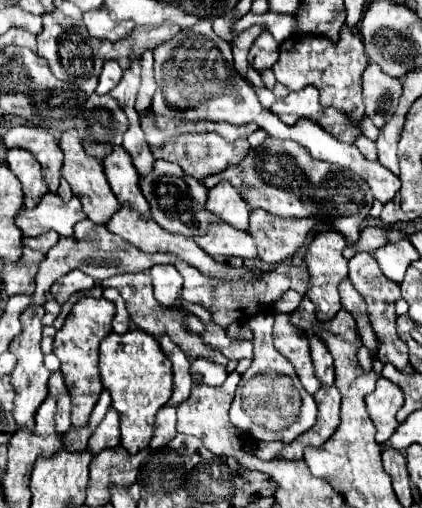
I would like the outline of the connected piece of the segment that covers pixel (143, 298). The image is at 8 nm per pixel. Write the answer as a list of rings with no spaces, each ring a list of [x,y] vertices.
[[[142,272],[142,274],[118,274],[118,276],[108,278],[106,282],[102,282],[102,286],[104,286],[104,288],[112,286],[112,288],[116,288],[116,290],[120,292],[120,296],[126,300],[126,308],[128,308],[128,314],[130,314],[132,322],[134,322],[140,330],[144,330],[144,332],[148,332],[148,334],[152,334],[152,336],[162,336],[162,334],[166,332],[166,334],[182,348],[182,352],[184,352],[188,358],[212,358],[212,356],[216,354],[212,348],[208,348],[208,346],[202,342],[200,336],[190,334],[188,330],[184,330],[184,326],[182,326],[184,314],[178,310],[178,306],[164,308],[164,306],[160,306],[160,304],[156,302],[156,298],[152,296],[150,274],[146,274],[146,272]]]

